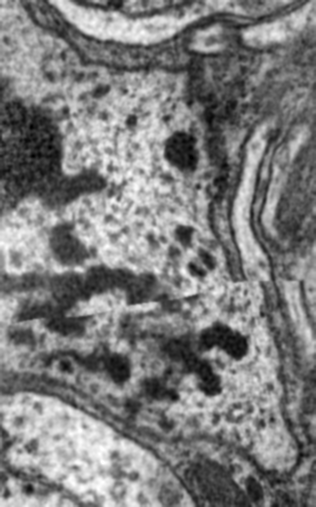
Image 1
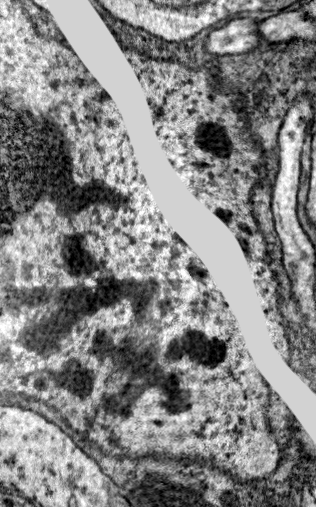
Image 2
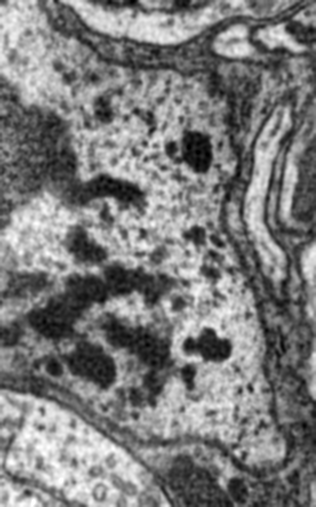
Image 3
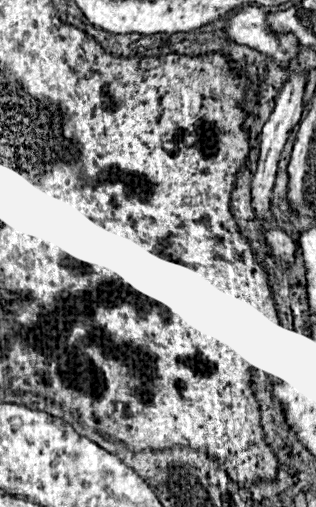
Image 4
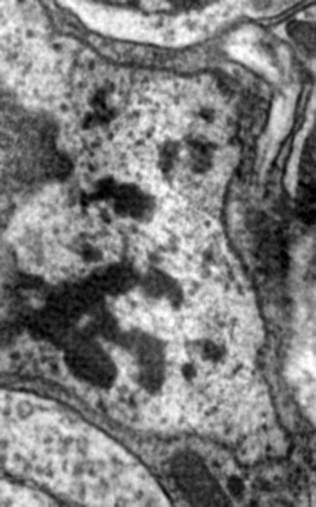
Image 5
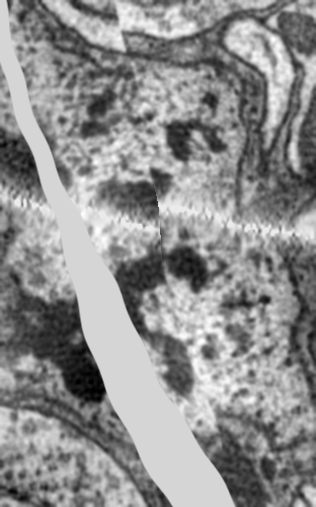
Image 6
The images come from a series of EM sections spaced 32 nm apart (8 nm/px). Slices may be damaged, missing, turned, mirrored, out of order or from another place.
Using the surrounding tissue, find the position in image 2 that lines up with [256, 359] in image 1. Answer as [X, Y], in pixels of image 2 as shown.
[237, 364]

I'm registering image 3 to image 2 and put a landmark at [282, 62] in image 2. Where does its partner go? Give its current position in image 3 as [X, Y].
[267, 72]

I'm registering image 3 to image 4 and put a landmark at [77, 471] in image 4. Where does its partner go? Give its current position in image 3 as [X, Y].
[85, 459]

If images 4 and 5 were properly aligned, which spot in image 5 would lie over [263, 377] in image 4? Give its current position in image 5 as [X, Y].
[275, 358]

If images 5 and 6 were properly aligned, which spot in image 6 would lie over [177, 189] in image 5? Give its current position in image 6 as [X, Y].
[194, 167]

